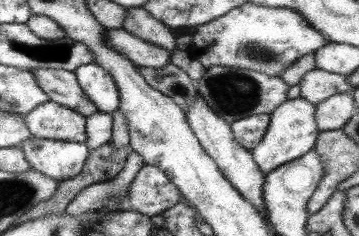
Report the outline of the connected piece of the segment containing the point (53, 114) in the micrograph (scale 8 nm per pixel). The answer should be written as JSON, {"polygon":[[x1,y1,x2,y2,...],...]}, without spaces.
{"polygon":[[52,101,36,105,23,116,30,136,83,143,86,117]]}

